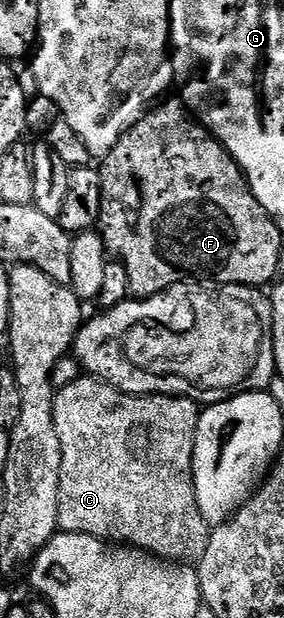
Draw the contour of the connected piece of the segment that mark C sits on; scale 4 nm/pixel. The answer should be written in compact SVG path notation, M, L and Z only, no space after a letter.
M99 379L64 382L55 391L53 405L53 421L61 445L59 531L81 533L112 545L138 547L169 563L198 564L211 539L197 505L191 472L200 410L200 404L175 395L122 395Z

